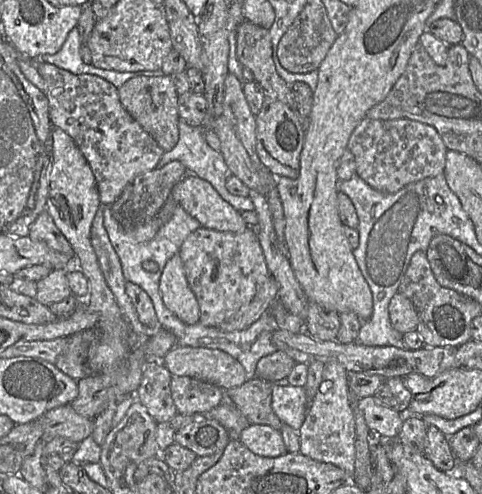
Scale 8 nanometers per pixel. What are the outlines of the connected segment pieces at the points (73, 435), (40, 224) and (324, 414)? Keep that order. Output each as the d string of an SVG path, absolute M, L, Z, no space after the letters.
M70 405L54 408L36 421L43 423L44 441L62 437L80 443L93 431L93 419L77 414Z
M44 210L31 225L28 237L34 241L43 242L51 249L74 258L73 249L53 222L49 213Z
M337 362L323 363L322 371L323 381L311 401L304 423L298 430L299 453L320 462L334 464L353 478L356 463L356 423L353 413L353 398L347 382L348 371Z

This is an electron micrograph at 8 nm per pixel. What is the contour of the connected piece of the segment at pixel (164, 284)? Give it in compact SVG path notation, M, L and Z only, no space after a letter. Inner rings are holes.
M179 253L167 261L159 290L165 306L181 321L189 325L199 322L199 303L187 281Z

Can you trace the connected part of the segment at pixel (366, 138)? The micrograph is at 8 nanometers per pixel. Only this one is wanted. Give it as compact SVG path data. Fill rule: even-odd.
M364 117L353 130L348 144L356 165L356 175L372 188L383 193L396 193L404 186L444 172L447 148L437 130L409 119L375 120Z

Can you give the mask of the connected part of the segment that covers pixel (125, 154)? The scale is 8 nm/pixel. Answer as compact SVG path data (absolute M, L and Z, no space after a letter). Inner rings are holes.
M40 59L31 60L47 84L52 127L61 128L74 140L91 167L101 204L111 206L134 178L156 169L164 151L126 112L113 84L96 75L77 75Z

